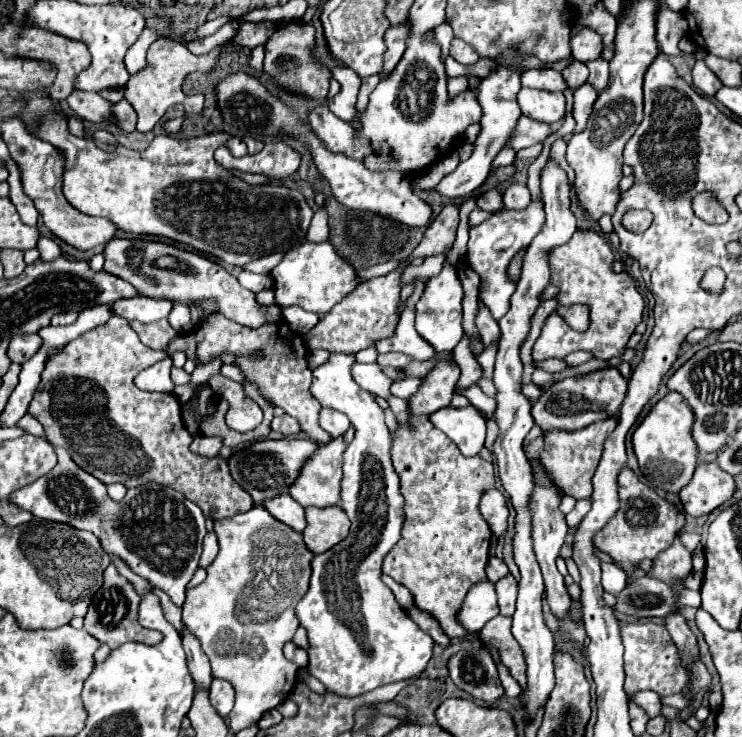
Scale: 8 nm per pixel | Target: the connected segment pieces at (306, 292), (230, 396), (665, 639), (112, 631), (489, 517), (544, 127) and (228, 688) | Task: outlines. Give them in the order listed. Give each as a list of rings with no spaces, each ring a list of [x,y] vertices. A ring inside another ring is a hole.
[[[330,242],[320,244],[300,244],[298,248],[292,248],[284,260],[270,272],[274,278],[274,294],[276,294],[276,306],[288,308],[288,306],[300,306],[308,312],[316,314],[328,314],[334,304],[342,302],[356,286],[364,284],[366,280],[358,278],[356,270],[342,260]]]
[[[218,374],[210,380],[210,387],[230,404],[225,416],[226,424],[230,428],[238,432],[247,432],[262,422],[263,413],[260,406],[246,396],[242,384],[236,384],[234,380],[228,380]]]
[[[626,624],[624,628],[620,628],[620,636],[624,644],[624,690],[628,694],[634,694],[636,690],[654,690],[656,694],[660,694],[660,698],[664,698],[678,694],[684,688],[686,674],[684,670],[680,670],[680,656],[676,654],[676,646],[662,624]]]
[[[110,564],[104,570],[104,584],[100,590],[92,596],[92,602],[88,606],[86,618],[84,618],[84,630],[92,634],[98,642],[108,644],[112,650],[122,646],[124,642],[142,642],[142,644],[158,644],[162,640],[162,634],[156,630],[146,630],[138,624],[138,604],[140,596],[136,594],[134,586],[118,574],[116,566]]]
[[[496,488],[486,490],[482,494],[482,500],[480,500],[480,512],[482,512],[484,520],[488,522],[488,526],[494,534],[506,532],[508,506],[506,506],[506,498],[502,496],[502,492],[498,492]]]
[[[522,116],[522,120],[518,120],[512,138],[506,142],[506,146],[514,148],[516,152],[522,148],[528,148],[536,142],[544,142],[544,138],[550,134],[550,126],[544,122],[536,122],[528,116]]]
[[[212,680],[210,686],[210,704],[216,710],[216,714],[220,714],[222,718],[228,718],[232,706],[234,706],[234,688],[230,682],[226,680]]]

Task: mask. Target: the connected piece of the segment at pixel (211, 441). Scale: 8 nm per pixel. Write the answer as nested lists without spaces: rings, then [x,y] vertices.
[[[202,434],[194,436],[194,440],[192,440],[192,444],[190,444],[190,450],[192,450],[194,454],[206,456],[206,458],[210,458],[210,456],[216,456],[220,448],[222,448],[222,442],[220,442],[220,438],[204,438]]]

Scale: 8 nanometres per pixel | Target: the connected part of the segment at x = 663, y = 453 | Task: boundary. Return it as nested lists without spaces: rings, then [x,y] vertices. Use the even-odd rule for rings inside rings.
[[[668,392],[660,402],[656,402],[632,436],[634,454],[640,464],[644,478],[668,492],[678,492],[686,486],[694,474],[696,466],[696,444],[692,442],[692,410],[676,392]]]

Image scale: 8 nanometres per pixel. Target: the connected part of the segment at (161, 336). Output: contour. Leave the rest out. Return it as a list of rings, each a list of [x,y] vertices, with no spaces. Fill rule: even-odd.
[[[166,318],[160,322],[152,322],[152,324],[132,322],[132,328],[138,332],[140,342],[154,350],[166,350],[168,344],[178,336],[178,332],[170,326],[170,322]]]

